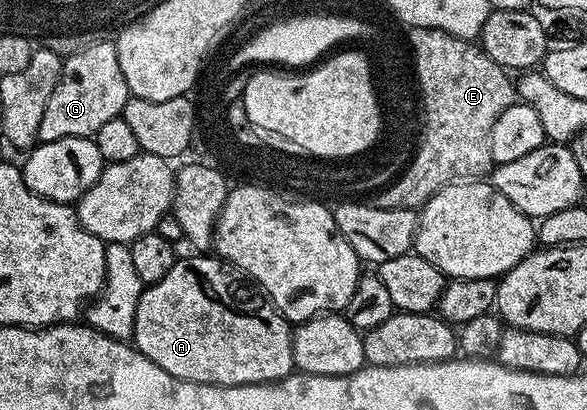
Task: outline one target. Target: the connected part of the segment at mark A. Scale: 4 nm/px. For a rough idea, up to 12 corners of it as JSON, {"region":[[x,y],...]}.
{"region":[[214,254],[136,302],[133,345],[216,386],[295,371],[292,325]]}

